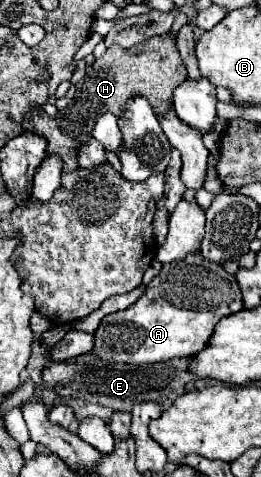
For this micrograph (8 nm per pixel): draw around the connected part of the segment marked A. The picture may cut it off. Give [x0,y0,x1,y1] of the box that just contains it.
[93,253,243,365]

